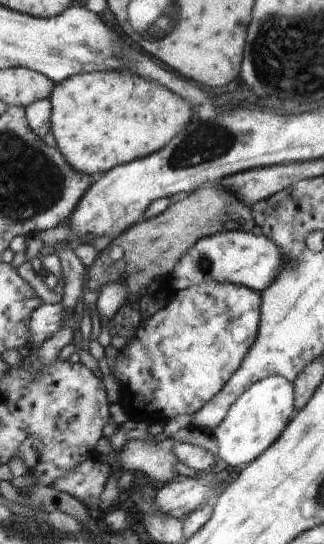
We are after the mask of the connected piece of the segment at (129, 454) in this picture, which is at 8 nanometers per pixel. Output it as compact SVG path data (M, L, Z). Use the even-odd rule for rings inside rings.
M152 438L128 440L120 449L118 462L131 473L139 471L154 481L172 482L178 475L175 464L178 461L170 451L173 439L152 443Z

